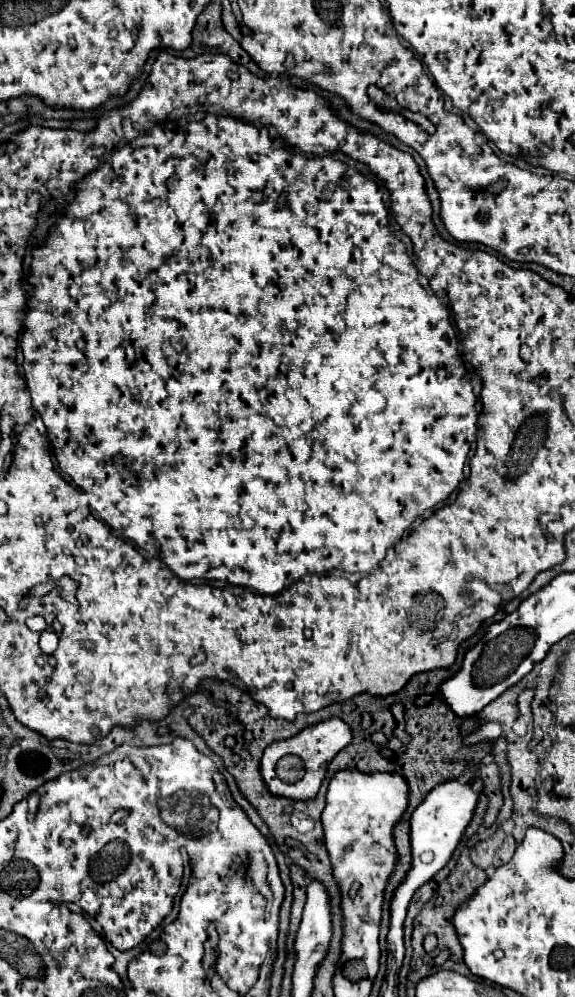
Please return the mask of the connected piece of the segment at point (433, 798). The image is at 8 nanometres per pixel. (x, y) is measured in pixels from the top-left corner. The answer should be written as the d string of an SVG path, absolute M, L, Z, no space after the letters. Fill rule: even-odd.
M449 780L437 786L437 790L431 790L431 794L425 798L421 806L411 814L411 868L405 874L405 880L397 886L391 898L391 920L389 920L389 934L387 934L387 972L393 974L397 980L397 970L401 968L405 948L403 948L403 920L407 914L407 906L413 898L413 892L429 882L451 858L453 850L457 848L463 830L473 818L473 810L477 804L477 792L461 780Z

